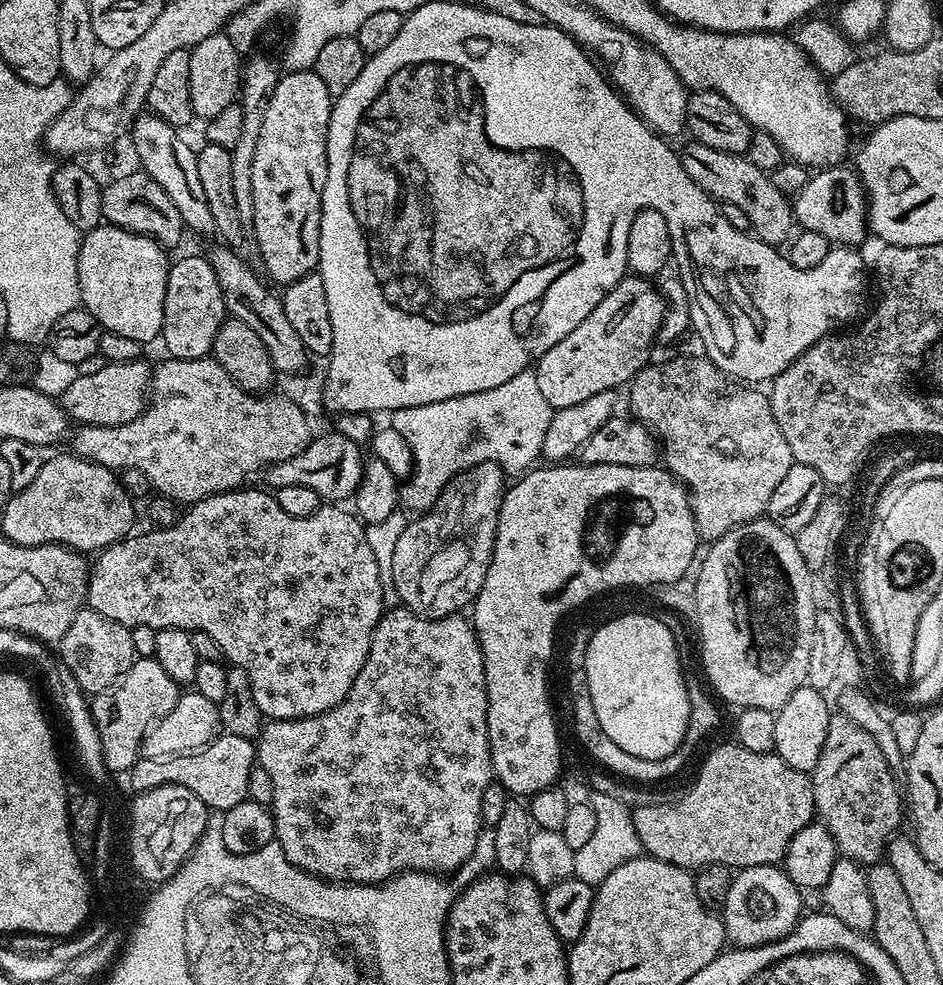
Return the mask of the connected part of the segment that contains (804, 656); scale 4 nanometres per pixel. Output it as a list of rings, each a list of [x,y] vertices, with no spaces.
[[[761,518],[751,520],[745,524],[739,524],[732,528],[724,536],[719,536],[711,541],[708,553],[699,561],[696,572],[696,596],[694,595],[694,617],[696,616],[696,628],[700,631],[700,660],[704,663],[704,672],[708,675],[708,680],[712,683],[711,691],[717,697],[721,696],[728,704],[736,704],[737,709],[741,708],[761,708],[776,712],[794,694],[794,690],[805,687],[808,683],[807,666],[810,665],[811,639],[814,631],[814,620],[818,611],[818,604],[812,597],[813,573],[808,571],[806,562],[802,562],[802,554],[798,554],[798,546],[793,533],[782,530],[772,520]]]

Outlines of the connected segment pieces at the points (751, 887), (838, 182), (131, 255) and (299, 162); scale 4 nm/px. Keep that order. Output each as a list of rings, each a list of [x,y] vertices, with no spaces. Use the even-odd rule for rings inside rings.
[[[767,864],[739,869],[733,875],[730,894],[726,894],[722,909],[725,937],[737,948],[757,948],[781,940],[800,921],[800,896],[801,889],[790,882],[783,867]]]
[[[833,166],[813,171],[801,189],[794,193],[791,201],[795,223],[805,232],[822,234],[832,246],[860,246],[864,239],[869,239],[868,198],[864,195],[864,184],[855,171],[848,166]]]
[[[107,222],[83,233],[78,254],[80,304],[94,314],[103,331],[134,338],[141,346],[160,336],[170,267],[166,253],[159,241]]]
[[[316,71],[288,72],[281,75],[278,86],[268,103],[268,109],[265,110],[262,118],[262,134],[258,137],[258,151],[254,153],[254,230],[258,238],[258,248],[262,250],[263,271],[266,276],[268,272],[267,279],[269,281],[277,280],[280,286],[292,284],[298,278],[317,271],[320,263],[320,211],[322,210],[322,194],[328,173],[328,123],[332,117],[333,103],[333,96],[326,90],[326,85],[323,84],[322,78],[318,78]]]

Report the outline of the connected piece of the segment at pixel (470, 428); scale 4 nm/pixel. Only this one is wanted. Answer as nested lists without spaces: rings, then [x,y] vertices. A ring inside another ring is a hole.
[[[525,370],[514,374],[510,382],[494,386],[494,390],[482,390],[458,398],[446,398],[442,402],[430,402],[426,406],[398,408],[390,416],[390,427],[402,434],[413,451],[413,470],[409,479],[403,481],[399,489],[399,503],[408,507],[412,514],[423,514],[438,502],[442,490],[460,472],[473,468],[482,462],[501,465],[505,473],[523,474],[541,459],[542,441],[550,427],[554,409],[546,402],[538,387],[535,371]]]

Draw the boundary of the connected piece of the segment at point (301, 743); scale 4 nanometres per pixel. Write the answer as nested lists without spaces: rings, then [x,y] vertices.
[[[403,606],[387,609],[372,635],[370,654],[366,654],[366,662],[362,670],[358,670],[358,678],[354,678],[354,686],[350,686],[350,694],[341,704],[301,720],[268,720],[260,729],[255,741],[256,758],[274,782],[270,807],[272,816],[276,819],[275,843],[280,845],[282,854],[286,854],[295,868],[301,868],[311,876],[320,876],[329,882],[382,884],[402,872],[455,873],[474,854],[482,831],[482,793],[494,780],[486,730],[487,709],[486,670],[471,619],[467,615],[457,614],[428,620]]]

